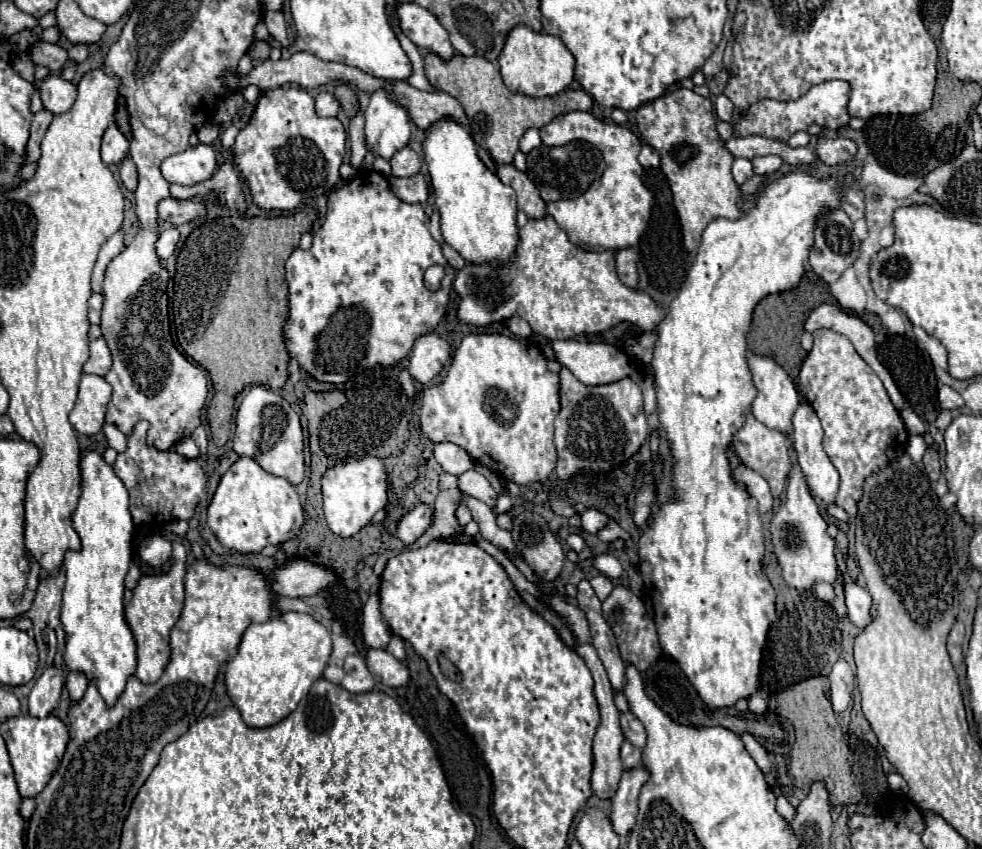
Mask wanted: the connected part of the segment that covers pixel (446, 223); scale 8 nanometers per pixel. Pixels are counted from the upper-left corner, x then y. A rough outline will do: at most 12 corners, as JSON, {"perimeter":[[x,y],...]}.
{"perimeter":[[427,128],[443,240],[467,262],[515,252],[515,190],[467,128]]}

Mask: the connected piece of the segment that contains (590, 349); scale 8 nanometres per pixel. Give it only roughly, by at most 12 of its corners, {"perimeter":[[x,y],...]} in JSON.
{"perimeter":[[551,342],[585,386],[617,382],[631,358],[605,342]]}

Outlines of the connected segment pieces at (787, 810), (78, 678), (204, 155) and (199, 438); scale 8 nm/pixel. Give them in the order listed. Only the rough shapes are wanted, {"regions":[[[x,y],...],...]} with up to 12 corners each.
{"regions":[[[777,796],[777,812],[787,824],[795,820],[795,808]],[[67,676],[71,704],[79,702],[87,690],[87,676]],[[207,144],[187,148],[161,164],[167,182],[193,186],[217,170]],[[199,426],[191,438],[201,450],[201,460],[207,458],[207,432]]]}

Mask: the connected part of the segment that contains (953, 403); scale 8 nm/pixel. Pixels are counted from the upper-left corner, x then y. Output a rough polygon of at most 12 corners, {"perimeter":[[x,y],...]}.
{"perimeter":[[951,386],[939,388],[941,408],[955,410],[963,398]]}

